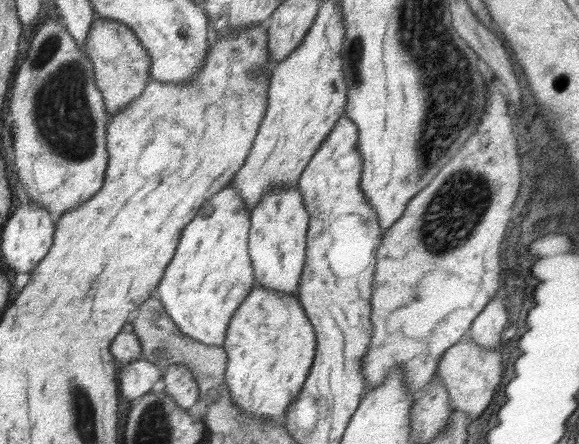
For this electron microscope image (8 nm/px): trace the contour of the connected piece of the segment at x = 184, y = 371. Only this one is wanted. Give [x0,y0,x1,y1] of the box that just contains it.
[159,363,199,409]

